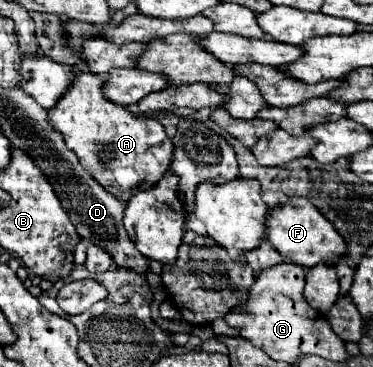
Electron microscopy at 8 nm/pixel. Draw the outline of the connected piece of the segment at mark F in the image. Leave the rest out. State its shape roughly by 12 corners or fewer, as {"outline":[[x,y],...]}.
{"outline":[[307,197],[267,213],[267,241],[303,267],[347,253]]}

